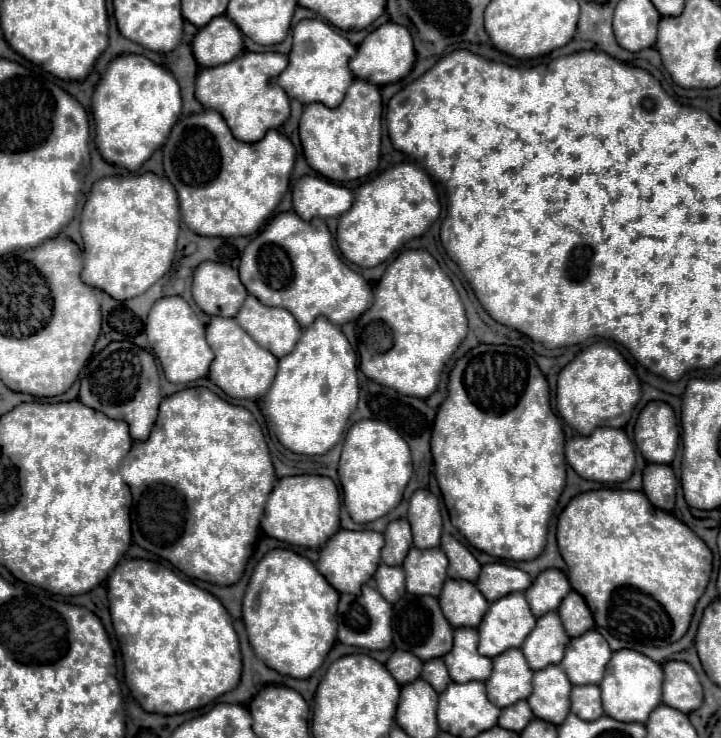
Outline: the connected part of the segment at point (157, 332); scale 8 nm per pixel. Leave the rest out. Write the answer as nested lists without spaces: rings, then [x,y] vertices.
[[[181,296],[157,300],[149,312],[145,332],[147,332],[149,346],[159,358],[165,378],[169,382],[187,384],[187,382],[207,376],[209,366],[213,362],[213,352],[209,344],[205,342],[205,324],[197,318],[193,308]]]

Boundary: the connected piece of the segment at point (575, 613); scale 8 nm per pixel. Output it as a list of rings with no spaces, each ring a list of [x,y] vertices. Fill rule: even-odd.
[[[571,590],[569,596],[565,596],[557,612],[561,616],[561,622],[565,624],[565,632],[569,632],[571,638],[581,636],[581,632],[587,632],[589,628],[595,628],[595,622],[585,604],[585,598],[575,590]]]

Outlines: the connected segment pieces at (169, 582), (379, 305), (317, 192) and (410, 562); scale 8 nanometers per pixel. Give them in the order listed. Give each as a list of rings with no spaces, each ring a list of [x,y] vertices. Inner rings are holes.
[[[137,558],[119,562],[109,576],[109,592],[107,580],[99,586],[107,592],[107,608],[109,613],[111,610],[114,634],[121,642],[121,651],[116,649],[116,656],[123,654],[127,686],[143,710],[167,716],[183,714],[207,706],[239,684],[239,638],[233,630],[229,612],[213,594],[181,580],[163,564]],[[203,662],[213,664],[213,668],[209,666],[207,676],[197,676],[197,666]],[[161,672],[169,672],[169,676],[161,676]]]
[[[405,250],[387,266],[375,288],[375,302],[359,318],[357,328],[363,334],[363,342],[357,348],[361,372],[369,380],[393,388],[403,396],[417,396],[425,400],[437,390],[445,364],[467,336],[467,316],[453,282],[439,268],[437,260],[427,250]]]
[[[303,176],[293,184],[293,210],[303,218],[341,216],[353,204],[353,194],[345,186],[321,176]]]
[[[411,548],[409,556],[403,562],[407,576],[407,592],[415,596],[439,596],[443,582],[447,580],[447,556],[435,550],[417,550]]]

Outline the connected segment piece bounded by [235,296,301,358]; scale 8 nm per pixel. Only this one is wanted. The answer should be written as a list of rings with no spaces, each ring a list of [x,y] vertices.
[[[247,296],[235,320],[273,356],[287,356],[301,336],[301,326],[285,308],[271,308],[261,304],[255,296]]]

